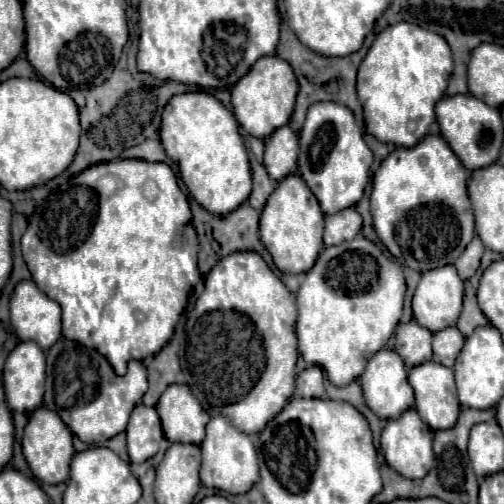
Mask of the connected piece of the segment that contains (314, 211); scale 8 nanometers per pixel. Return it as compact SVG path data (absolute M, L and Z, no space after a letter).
M290 174L288 178L284 178L284 182L278 182L276 190L268 196L268 202L260 216L260 238L278 270L300 274L308 272L314 266L320 250L324 248L322 226L324 212L320 210L316 196L298 174Z

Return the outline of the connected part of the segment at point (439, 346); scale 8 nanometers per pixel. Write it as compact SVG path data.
M450 326L448 330L438 330L434 334L434 360L442 366L452 368L456 356L460 354L464 344L464 336L456 326Z

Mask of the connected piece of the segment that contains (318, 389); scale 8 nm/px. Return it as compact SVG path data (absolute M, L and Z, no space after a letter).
M318 366L306 368L296 376L296 390L294 396L298 398L324 398L324 376Z

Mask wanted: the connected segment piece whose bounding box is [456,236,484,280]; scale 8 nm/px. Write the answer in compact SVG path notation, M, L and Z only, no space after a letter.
M476 236L464 250L464 254L460 254L460 258L456 260L456 270L458 270L458 276L462 280L470 278L478 266L480 266L480 258L482 258L482 252L484 252L484 244L480 242L480 238Z

